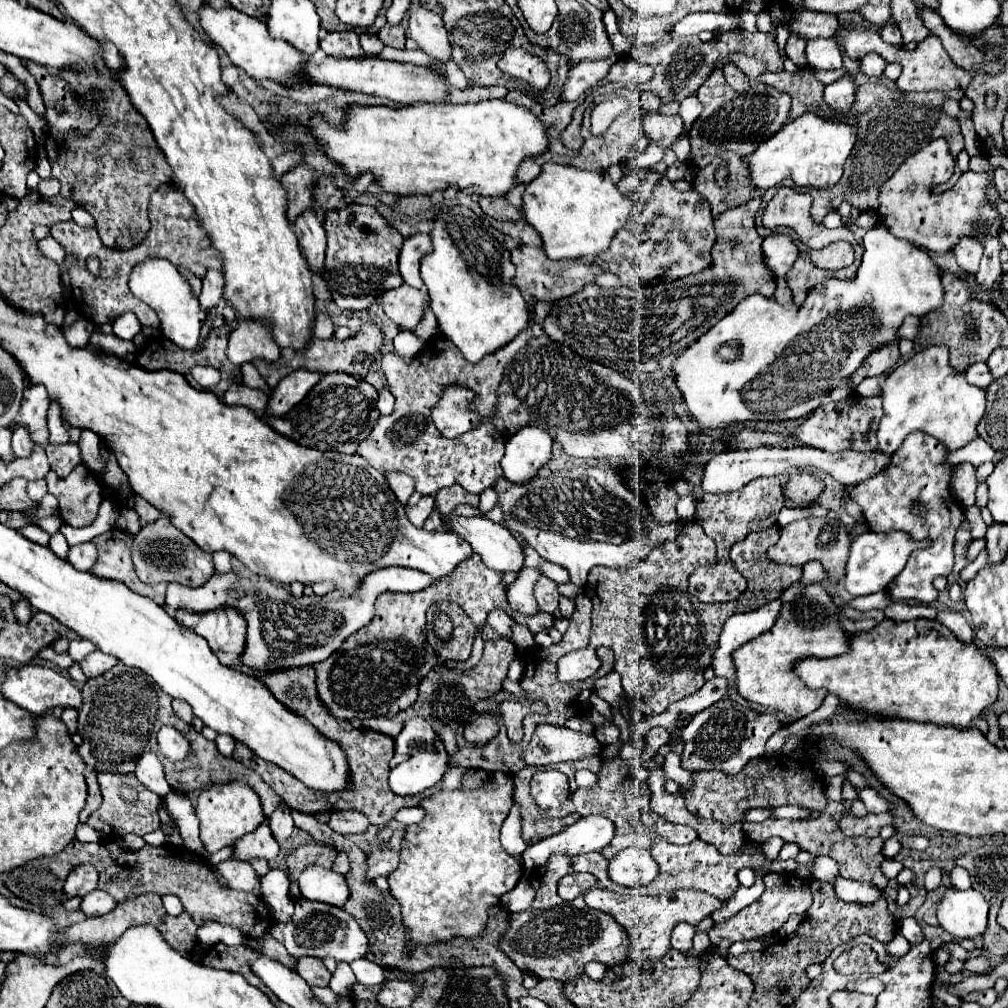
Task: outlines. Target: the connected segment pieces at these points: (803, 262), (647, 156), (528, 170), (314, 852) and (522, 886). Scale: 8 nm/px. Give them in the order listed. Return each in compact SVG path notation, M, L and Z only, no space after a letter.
M799 253L793 269L787 273L787 285L791 287L793 291L793 301L795 303L801 303L807 295L807 291L811 287L815 287L817 283L821 283L823 279L829 279L829 277L839 277L839 279L847 279L847 277L853 277L855 271L857 271L857 257L853 261L851 267L847 269L841 269L841 271L825 271L825 269L817 269L813 265L813 261L809 259L809 253Z
M649 144L644 152L638 154L635 158L636 166L639 169L650 168L662 161L666 149L658 144Z
M523 163L523 167L519 167L519 183L531 183L539 171L543 171L543 165L527 165Z
M307 843L307 845L299 845L289 857L287 857L287 871L289 871L289 879L291 879L291 899L303 899L303 895L299 895L299 887L297 887L297 877L303 871L305 865L309 863L319 863L323 867L331 867L333 861L337 859L337 849L335 847L327 847L327 845L315 845L315 843Z
M519 881L515 889L511 889L509 893L505 893L501 897L501 905L509 911L509 913L519 913L523 909L527 909L533 903L535 897L535 889L529 885L529 881Z

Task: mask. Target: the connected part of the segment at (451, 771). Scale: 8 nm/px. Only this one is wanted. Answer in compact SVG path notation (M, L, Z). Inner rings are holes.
M449 767L447 769L447 777L443 777L439 781L439 789L443 789L443 787L447 787L447 789L459 789L467 771L469 771L467 767Z

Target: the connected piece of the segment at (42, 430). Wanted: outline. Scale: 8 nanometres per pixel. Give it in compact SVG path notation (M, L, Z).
M27 385L23 395L23 405L19 413L19 425L25 425L31 431L33 443L47 445L47 411L49 411L49 395L43 385Z

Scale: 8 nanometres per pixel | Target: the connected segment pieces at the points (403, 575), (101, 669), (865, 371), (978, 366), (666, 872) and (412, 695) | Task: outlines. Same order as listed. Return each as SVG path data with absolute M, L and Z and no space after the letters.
M389 567L389 569L379 569L367 575L363 579L363 587L355 595L343 595L339 591L327 593L323 597L319 595L303 595L295 599L291 593L287 593L283 587L273 585L269 579L239 579L233 571L227 575L213 575L205 585L201 587L185 587L179 583L171 583L167 587L167 605L171 609L189 609L189 611L211 611L219 607L237 607L241 613L245 613L247 619L247 645L243 651L243 665L245 667L255 667L255 673L261 671L273 671L279 667L303 667L303 665L315 665L323 659L327 659L333 651L341 647L341 643L353 635L357 629L365 627L373 617L375 617L375 599L381 593L387 591L399 591L399 593L415 593L423 591L435 581L435 577L425 575L423 571L403 567Z
M95 649L93 653L89 653L89 655L81 661L81 669L83 669L83 673L87 675L87 679L91 679L91 677L103 675L103 673L105 673L107 669L111 669L115 663L117 663L115 657L105 655L105 653L101 653L99 649Z
M897 341L879 349L879 351L875 351L875 355L871 355L869 363L865 367L861 367L855 377L851 377L853 387L857 387L863 377L879 377L879 375L887 373L899 361L899 357L901 357L901 353L897 349Z
M973 363L967 371L965 371L965 377L969 383L977 383L981 389L987 389L991 383L993 383L993 375L991 371L987 369L985 363Z
M659 835L653 841L653 857L659 863L659 877L653 881L657 885L661 885L661 889L681 889L681 887L695 887L701 891L707 891L719 899L729 899L735 895L737 887L739 887L739 879L737 879L737 871L739 867L751 867L757 869L765 863L765 855L761 851L761 843L753 843L747 841L737 853L733 855L723 855L721 851L715 849L715 845L709 845L701 839L695 839L693 843L687 845L675 845L671 843L667 837Z
M409 687L409 689L403 691L403 695L395 701L395 709L403 711L403 709L411 707L415 701L417 701L417 687Z

